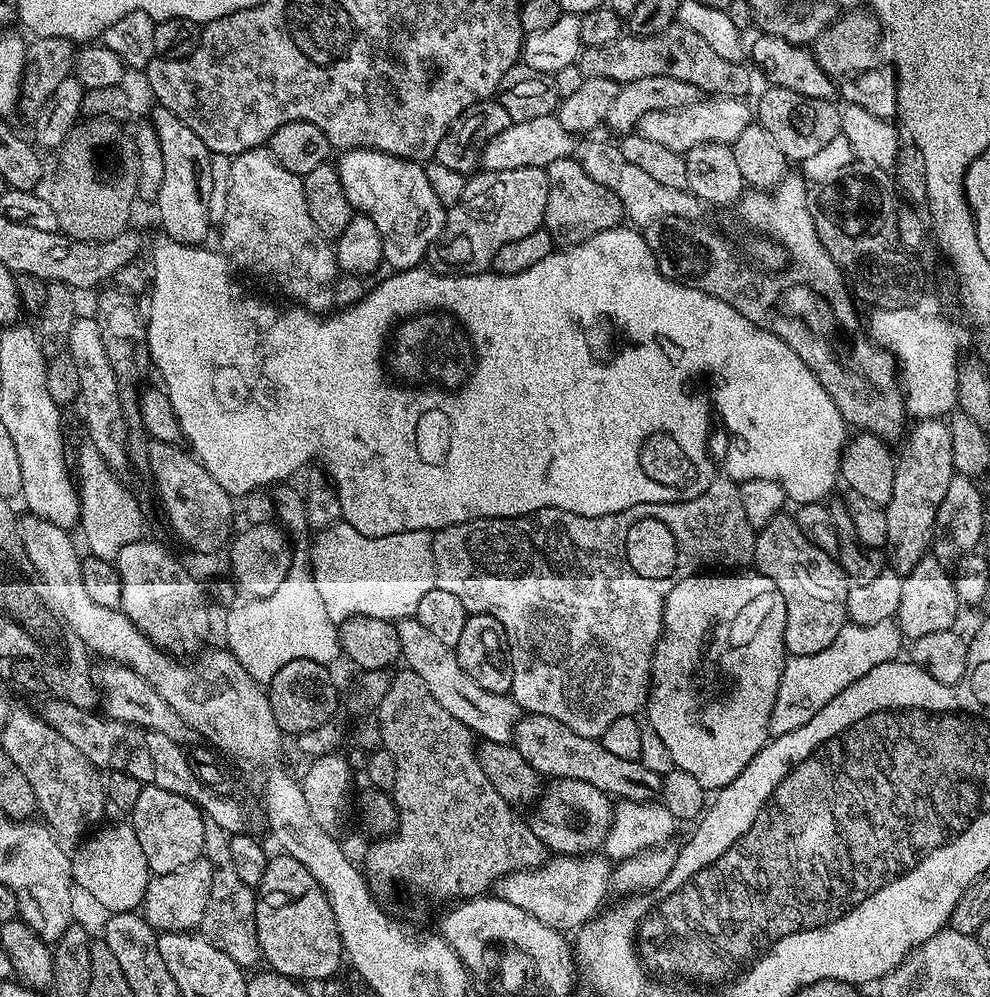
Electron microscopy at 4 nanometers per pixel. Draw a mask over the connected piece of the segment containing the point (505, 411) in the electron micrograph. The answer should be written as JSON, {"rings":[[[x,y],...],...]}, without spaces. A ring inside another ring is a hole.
{"rings":[[[621,226],[619,228],[611,228],[605,232],[594,234],[586,242],[575,244],[573,248],[554,250],[546,258],[542,258],[542,262],[538,262],[538,266],[530,266],[530,270],[522,270],[522,274],[500,276],[496,272],[489,270],[479,272],[473,276],[441,276],[440,273],[432,271],[427,266],[396,270],[388,274],[392,276],[386,277],[377,288],[375,285],[359,304],[347,305],[343,310],[337,311],[340,312],[337,316],[332,316],[333,314],[313,314],[299,306],[288,306],[285,312],[279,312],[270,301],[263,300],[260,296],[236,296],[236,280],[232,277],[234,268],[223,251],[217,250],[215,247],[213,247],[214,249],[208,248],[209,246],[176,244],[163,230],[156,232],[152,240],[150,238],[150,252],[152,248],[153,254],[156,255],[156,267],[152,266],[150,270],[150,295],[147,297],[147,300],[149,299],[148,308],[146,304],[147,341],[151,367],[155,371],[160,371],[161,381],[159,383],[162,385],[165,394],[169,396],[170,404],[173,407],[174,414],[177,416],[178,426],[181,427],[183,439],[186,441],[192,455],[199,460],[200,465],[210,474],[210,478],[214,478],[214,482],[218,482],[218,486],[222,486],[222,490],[229,492],[233,498],[244,498],[248,493],[256,489],[267,489],[269,487],[267,484],[272,484],[275,480],[290,479],[292,472],[293,476],[299,473],[307,465],[304,463],[313,456],[314,459],[321,460],[324,463],[322,465],[323,471],[327,473],[335,487],[336,501],[340,504],[339,515],[342,517],[343,523],[349,524],[351,528],[358,530],[358,534],[363,536],[389,536],[390,534],[402,534],[403,532],[413,532],[414,530],[435,534],[446,526],[454,526],[471,520],[481,520],[484,516],[486,518],[529,516],[530,513],[537,512],[543,508],[557,508],[558,510],[566,510],[570,514],[578,514],[586,518],[598,518],[606,514],[618,514],[622,510],[630,510],[630,506],[669,504],[675,500],[685,499],[686,493],[697,496],[706,491],[714,479],[712,460],[708,457],[708,415],[711,414],[712,408],[720,415],[720,420],[724,423],[725,430],[728,431],[728,453],[724,456],[724,468],[728,471],[725,472],[727,479],[737,482],[753,480],[754,478],[776,480],[782,486],[785,497],[791,503],[793,500],[793,505],[796,506],[819,504],[827,501],[833,495],[832,487],[838,484],[840,480],[840,458],[844,454],[844,446],[849,439],[850,432],[844,423],[838,406],[834,406],[830,394],[826,394],[822,382],[818,382],[818,378],[812,373],[810,366],[806,366],[806,362],[802,362],[802,358],[798,358],[798,354],[794,354],[794,350],[790,350],[790,346],[786,346],[786,342],[782,338],[778,338],[775,331],[767,328],[756,328],[754,322],[750,322],[750,318],[742,318],[742,314],[738,314],[738,310],[734,310],[734,306],[722,302],[722,298],[714,298],[702,290],[693,288],[691,284],[669,282],[661,274],[660,269],[654,266],[650,246],[645,244],[643,235],[635,227]],[[691,468],[692,476],[696,480],[688,480],[683,484],[680,480],[687,478],[688,471]],[[663,484],[665,492],[660,492],[660,487]]]}

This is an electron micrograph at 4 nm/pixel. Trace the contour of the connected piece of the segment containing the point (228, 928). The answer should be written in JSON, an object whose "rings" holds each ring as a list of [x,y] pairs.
{"rings":[[[205,819],[203,859],[212,863],[212,881],[210,882],[210,902],[206,902],[206,914],[202,918],[199,931],[226,958],[234,958],[234,962],[241,968],[251,969],[251,964],[260,964],[260,946],[258,944],[258,930],[256,929],[256,892],[238,878],[238,870],[234,866],[234,857],[230,855],[232,837],[222,826]]]}

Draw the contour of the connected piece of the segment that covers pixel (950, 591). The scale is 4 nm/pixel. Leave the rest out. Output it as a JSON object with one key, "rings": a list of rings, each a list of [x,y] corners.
{"rings":[[[929,554],[921,558],[914,570],[903,573],[902,599],[898,601],[894,619],[909,641],[926,638],[926,634],[950,632],[957,627],[956,615],[962,609],[962,603],[955,593],[953,573],[944,568],[947,568],[945,561],[939,560],[935,554]]]}

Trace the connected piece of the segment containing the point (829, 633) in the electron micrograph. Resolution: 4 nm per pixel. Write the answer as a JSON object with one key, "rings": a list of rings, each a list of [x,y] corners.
{"rings":[[[780,512],[757,531],[754,568],[782,590],[782,602],[786,602],[784,651],[788,656],[818,654],[818,650],[826,650],[826,646],[834,642],[838,630],[849,623],[846,606],[849,578],[836,556],[814,546],[814,542],[798,530],[795,515]]]}

